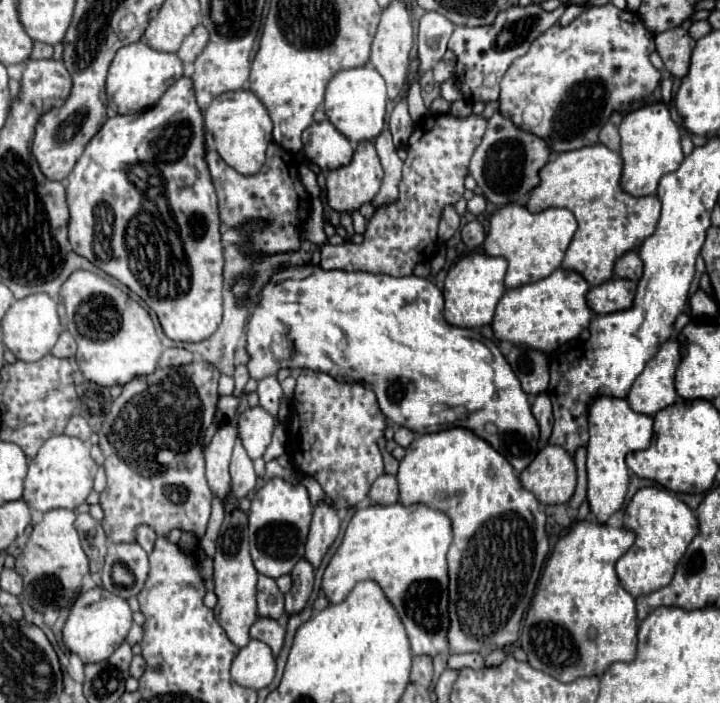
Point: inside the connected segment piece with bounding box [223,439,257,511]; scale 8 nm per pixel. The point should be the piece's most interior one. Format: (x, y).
(243, 478)

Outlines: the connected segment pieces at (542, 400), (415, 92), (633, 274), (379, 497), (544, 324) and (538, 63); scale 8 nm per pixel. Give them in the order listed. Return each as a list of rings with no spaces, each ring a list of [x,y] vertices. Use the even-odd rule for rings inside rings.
[[[545,393],[537,395],[533,399],[533,407],[531,407],[533,417],[537,419],[537,425],[541,429],[541,441],[545,443],[551,435],[551,425],[553,425],[553,413],[551,413],[551,401]]]
[[[411,85],[411,87],[409,87],[409,97],[407,97],[407,101],[409,101],[409,113],[411,113],[411,117],[413,117],[415,121],[423,119],[423,117],[429,113],[429,109],[423,105],[419,85]]]
[[[629,251],[621,259],[617,259],[613,275],[625,277],[625,279],[631,279],[631,281],[639,281],[641,275],[643,275],[643,263],[641,263],[637,251]]]
[[[381,475],[369,491],[369,499],[373,505],[393,505],[399,501],[399,487],[393,475]]]
[[[557,269],[541,281],[509,289],[501,297],[491,321],[493,335],[499,341],[509,341],[519,347],[533,347],[545,353],[555,351],[557,345],[579,337],[581,331],[589,327],[593,313],[585,301],[587,291],[587,281],[579,273],[567,269]]]
[[[615,5],[603,7],[589,7],[569,25],[553,25],[549,31],[539,35],[531,49],[515,59],[507,69],[505,77],[501,79],[501,97],[499,97],[499,113],[511,119],[523,131],[529,131],[549,145],[553,153],[573,151],[587,145],[597,143],[597,135],[601,127],[609,121],[611,113],[619,111],[625,113],[633,101],[641,101],[649,97],[661,81],[661,71],[657,71],[649,55],[655,49],[653,33],[641,23],[639,15],[625,9],[617,9]],[[529,103],[535,103],[543,109],[543,119],[533,129],[525,125],[523,111]]]

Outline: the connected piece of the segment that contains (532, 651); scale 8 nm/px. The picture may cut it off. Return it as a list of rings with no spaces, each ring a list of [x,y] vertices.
[[[597,521],[577,523],[561,537],[539,579],[533,603],[521,623],[521,647],[529,657],[529,665],[551,675],[561,683],[571,683],[579,677],[601,677],[605,669],[617,661],[633,661],[637,653],[637,611],[635,599],[621,587],[615,561],[633,545],[635,533],[615,529]]]

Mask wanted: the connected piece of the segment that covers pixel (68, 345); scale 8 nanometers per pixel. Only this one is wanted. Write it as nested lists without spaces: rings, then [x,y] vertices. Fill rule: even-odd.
[[[63,331],[61,337],[59,337],[59,341],[55,343],[55,347],[51,349],[51,353],[55,357],[73,357],[75,355],[75,349],[77,349],[77,345],[75,345],[73,335],[69,335],[67,331]]]

